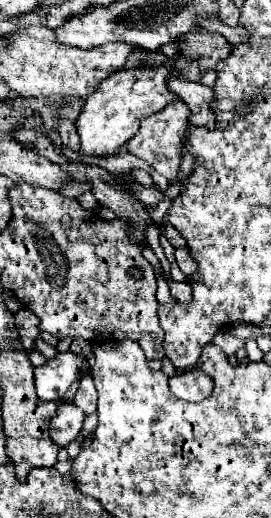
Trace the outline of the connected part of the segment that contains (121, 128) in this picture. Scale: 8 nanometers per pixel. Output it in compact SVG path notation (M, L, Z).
M176 54L172 58L172 64L162 64L156 68L128 68L128 70L118 70L112 76L108 76L98 86L98 90L86 98L82 114L78 116L76 130L80 134L80 152L88 154L88 156L114 154L124 142L128 142L140 130L140 122L146 116L172 104L172 100L178 98L168 88L168 78L174 68L178 70L180 78L192 80L192 82L200 82L200 78L204 74L198 58L188 58L184 54Z

